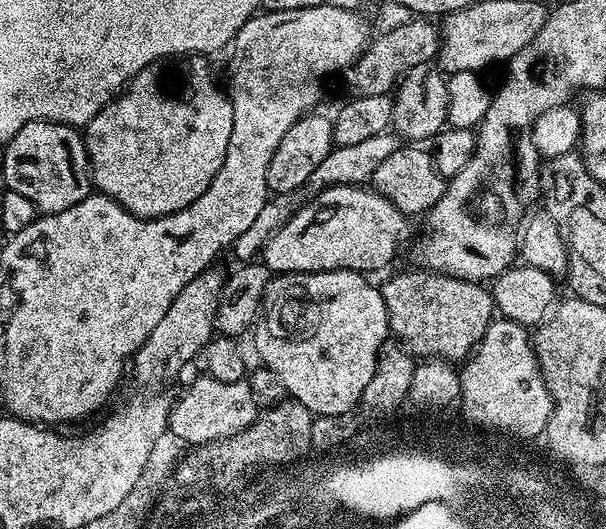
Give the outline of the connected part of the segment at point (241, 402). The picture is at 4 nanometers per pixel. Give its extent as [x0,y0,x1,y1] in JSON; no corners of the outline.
[168,376,259,448]

